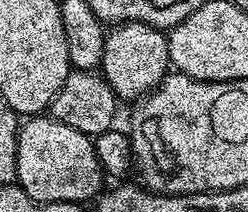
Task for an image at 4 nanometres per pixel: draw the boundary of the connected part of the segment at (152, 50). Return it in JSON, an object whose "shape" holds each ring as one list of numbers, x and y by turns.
{"shape":[[126,21,107,30,104,38,104,54,100,60,102,75,116,92,129,103,148,96,170,69,168,60,168,38,159,29,141,21]]}

